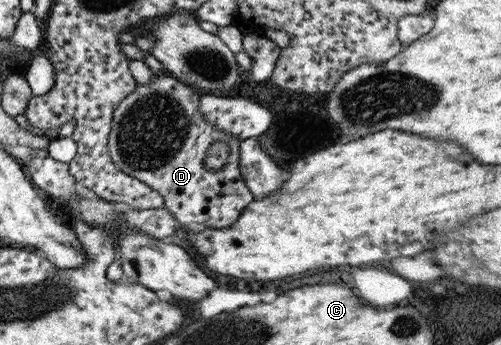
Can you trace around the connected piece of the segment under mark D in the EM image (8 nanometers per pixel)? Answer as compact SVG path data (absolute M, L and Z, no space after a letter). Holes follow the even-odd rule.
M166 72L157 74L157 77L155 77L149 85L135 85L131 93L125 95L125 97L123 97L123 99L115 106L115 109L113 109L111 127L107 135L108 154L111 163L113 163L121 173L126 173L128 176L142 181L149 185L151 189L159 193L164 200L163 208L167 209L172 217L175 217L175 221L180 224L181 228L193 229L200 228L201 226L207 228L223 228L231 226L231 224L237 220L237 216L239 216L241 210L243 210L243 208L245 208L245 206L247 206L247 204L249 204L254 198L249 189L245 187L243 177L239 175L239 142L241 142L241 139L239 139L239 137L233 138L233 135L229 135L229 133L218 131L213 125L209 125L209 123L203 119L201 113L199 113L199 96L201 96L201 94L193 89L191 85L187 85L187 83L175 79L175 77L172 77ZM215 141L221 141L221 143L225 141L229 146L227 160L225 160L225 165L221 166L219 170L207 170L207 168L203 166L203 159L205 159L207 149L209 149L209 146L212 145L211 143L215 143Z

